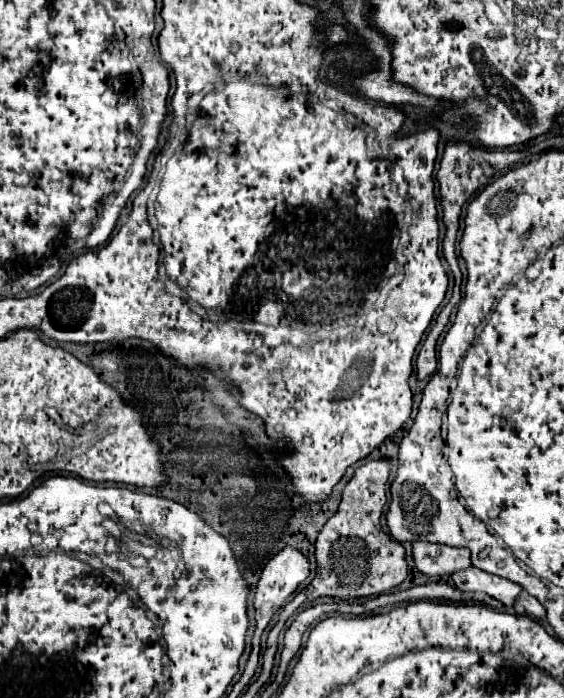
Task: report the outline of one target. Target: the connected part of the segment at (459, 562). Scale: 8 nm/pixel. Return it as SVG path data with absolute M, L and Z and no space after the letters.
M414 542L416 568L426 576L450 576L456 570L470 568L470 552L466 548L450 548L430 542Z

